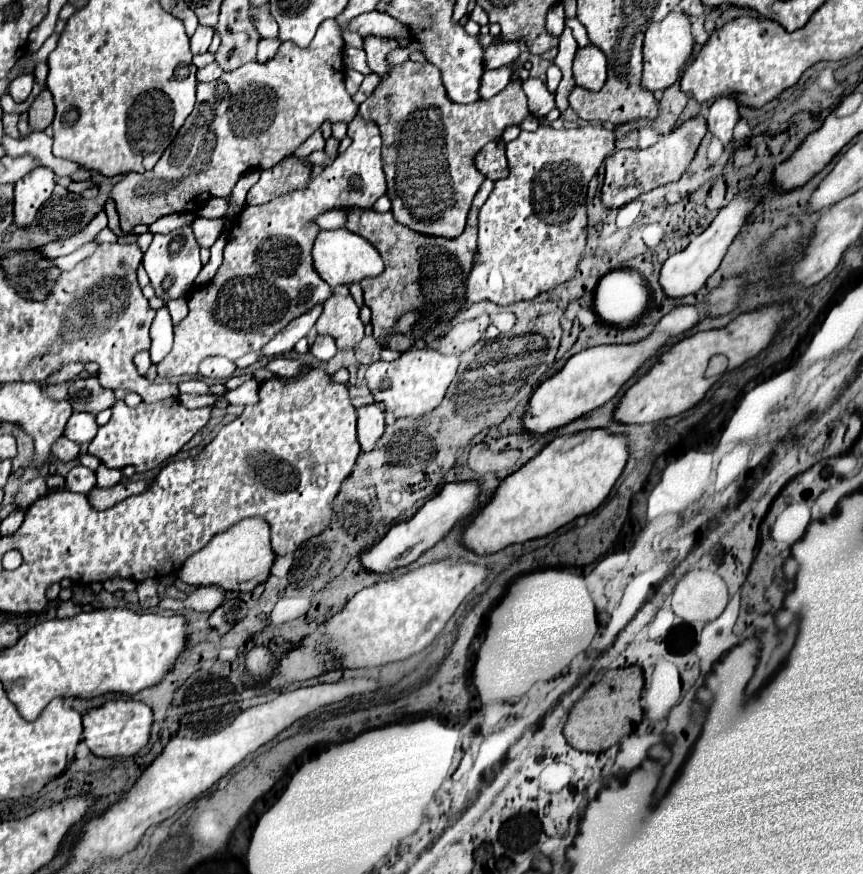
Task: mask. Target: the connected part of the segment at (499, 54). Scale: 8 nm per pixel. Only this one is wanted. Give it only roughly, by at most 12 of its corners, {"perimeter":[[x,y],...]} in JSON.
{"perimeter":[[513,42],[485,50],[485,66],[501,66],[517,60],[519,48]]}

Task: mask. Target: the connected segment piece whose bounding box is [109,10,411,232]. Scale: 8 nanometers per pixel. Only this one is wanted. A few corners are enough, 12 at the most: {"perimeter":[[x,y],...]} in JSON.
{"perimeter":[[383,12],[283,42],[197,84],[153,170],[111,190],[123,232],[229,196],[323,122],[351,122],[343,32],[409,38]]}

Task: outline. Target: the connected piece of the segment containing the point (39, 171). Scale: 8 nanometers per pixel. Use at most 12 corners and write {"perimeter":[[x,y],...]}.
{"perimeter":[[51,168],[15,182],[15,224],[27,226],[55,188]]}

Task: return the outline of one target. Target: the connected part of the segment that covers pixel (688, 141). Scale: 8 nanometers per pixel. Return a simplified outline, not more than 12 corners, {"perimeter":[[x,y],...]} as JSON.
{"perimeter":[[705,118],[687,120],[645,150],[617,150],[617,170],[637,170],[637,196],[679,180],[707,132]]}

